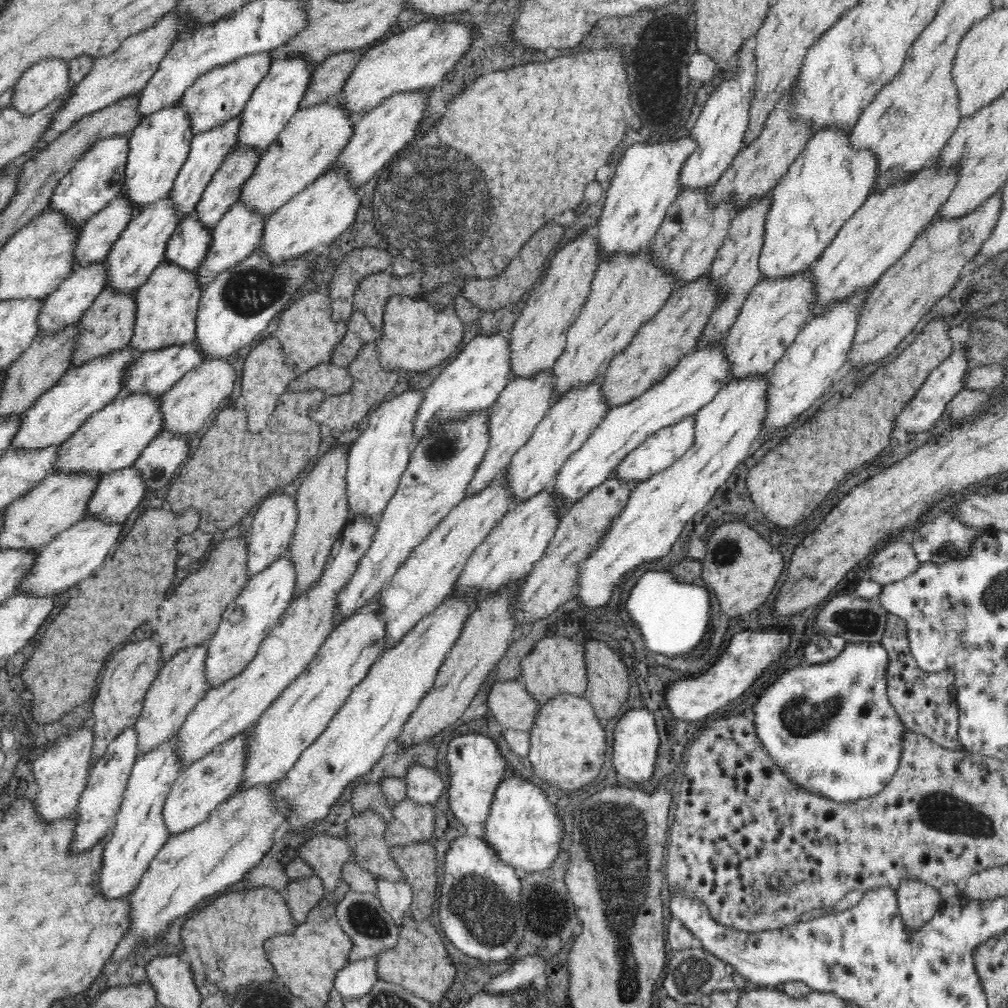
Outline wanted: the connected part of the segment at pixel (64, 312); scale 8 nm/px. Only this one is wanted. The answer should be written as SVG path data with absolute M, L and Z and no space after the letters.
M102 262L98 264L75 266L70 276L58 286L56 292L52 292L45 299L40 307L35 320L37 325L37 336L56 333L63 330L64 326L70 326L79 322L84 311L93 303L98 293L103 292L107 283L107 266Z

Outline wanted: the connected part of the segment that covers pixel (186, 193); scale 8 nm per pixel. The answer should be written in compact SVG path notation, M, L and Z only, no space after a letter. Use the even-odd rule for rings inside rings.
M236 116L228 122L224 122L222 126L216 126L215 129L193 136L189 154L177 172L168 196L168 200L172 204L172 209L175 209L181 218L185 219L194 215L201 194L204 192L206 186L208 186L208 181L212 178L215 170L237 148L239 122L239 116Z

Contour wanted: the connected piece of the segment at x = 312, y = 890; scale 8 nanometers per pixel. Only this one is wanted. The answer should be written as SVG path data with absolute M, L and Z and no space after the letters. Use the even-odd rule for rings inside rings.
M316 874L290 880L284 895L296 924L305 921L308 911L320 904L325 894L323 882Z

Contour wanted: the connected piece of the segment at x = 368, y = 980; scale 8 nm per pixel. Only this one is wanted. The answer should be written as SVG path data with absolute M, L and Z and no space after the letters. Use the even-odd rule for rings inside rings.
M375 958L349 962L336 974L334 989L344 1000L362 998L372 990L374 983L379 981L377 968Z

